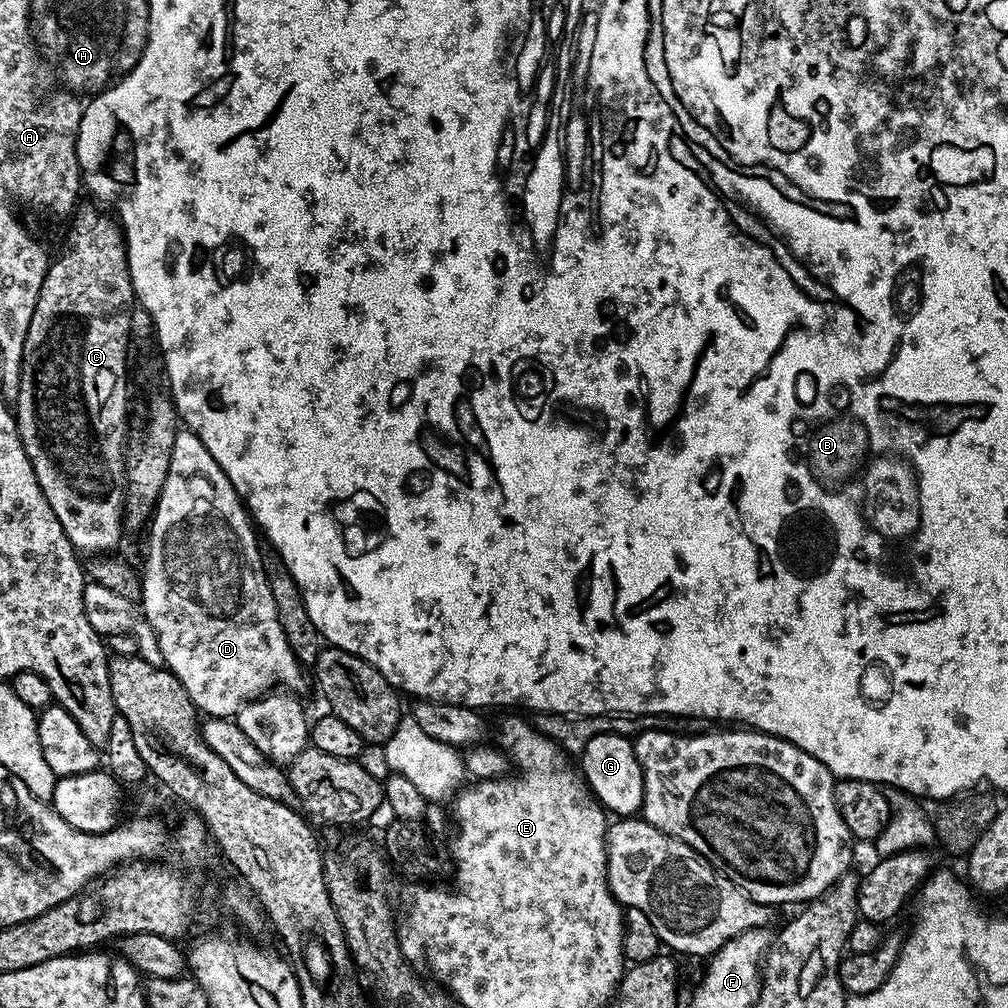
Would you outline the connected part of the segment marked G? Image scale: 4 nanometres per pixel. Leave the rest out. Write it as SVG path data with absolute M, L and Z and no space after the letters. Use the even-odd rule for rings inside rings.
M598 734L586 745L586 750L578 753L580 760L579 775L582 777L589 793L613 817L632 818L644 806L644 775L642 766L638 766L638 758L633 741L626 736Z

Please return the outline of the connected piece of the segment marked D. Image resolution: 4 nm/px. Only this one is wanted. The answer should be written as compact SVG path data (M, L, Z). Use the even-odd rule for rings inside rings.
M177 431L174 446L170 450L170 466L166 470L166 482L160 491L159 500L156 501L147 532L148 557L145 558L144 570L142 569L143 588L140 596L142 611L158 638L158 646L162 650L162 658L164 659L163 667L167 668L169 672L173 672L178 678L178 682L182 682L186 694L192 699L192 704L197 710L205 717L226 716L232 718L244 703L256 699L257 696L265 695L277 686L283 686L288 690L297 690L296 688L303 686L305 669L298 662L294 650L290 650L290 642L286 642L286 634L282 634L282 622L278 622L278 610L274 610L274 594L270 594L270 586L266 582L266 574L262 570L261 545L256 544L257 533L254 531L250 513L244 501L240 499L240 495L234 490L230 478L226 478L222 466L218 466L218 462L214 462L210 450L206 450L206 446L202 446L202 442L192 432Z

